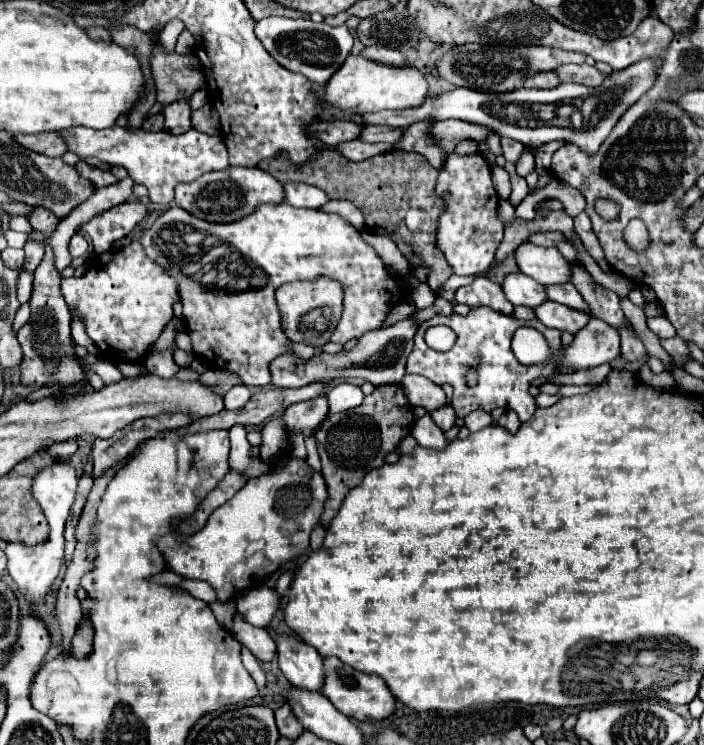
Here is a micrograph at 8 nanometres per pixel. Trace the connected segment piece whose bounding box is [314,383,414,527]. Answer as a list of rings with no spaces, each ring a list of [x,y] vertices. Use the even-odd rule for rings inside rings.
[[[380,385],[368,397],[364,397],[362,405],[328,415],[324,423],[316,431],[318,455],[322,459],[322,477],[328,487],[328,499],[322,513],[322,525],[328,527],[330,519],[338,513],[346,493],[356,487],[366,471],[372,471],[384,465],[384,455],[394,451],[396,445],[410,433],[414,427],[412,405],[408,403],[402,385]]]

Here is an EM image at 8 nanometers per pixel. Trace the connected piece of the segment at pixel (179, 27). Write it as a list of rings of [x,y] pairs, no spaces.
[[[168,23],[160,33],[160,43],[166,51],[174,51],[178,35],[184,31],[184,23]]]

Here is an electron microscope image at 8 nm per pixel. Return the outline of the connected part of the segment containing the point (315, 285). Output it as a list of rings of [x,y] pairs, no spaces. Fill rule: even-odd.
[[[318,279],[318,281],[294,281],[278,287],[276,301],[282,317],[284,333],[290,341],[300,341],[312,347],[322,347],[330,341],[332,331],[342,315],[342,289],[332,279]],[[320,309],[320,311],[314,311]]]

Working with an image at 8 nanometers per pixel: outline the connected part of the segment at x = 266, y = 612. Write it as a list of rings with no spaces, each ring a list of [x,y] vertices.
[[[256,587],[236,595],[234,603],[236,603],[236,615],[242,617],[246,623],[254,627],[268,627],[274,613],[278,611],[280,599],[276,597],[274,589]]]

